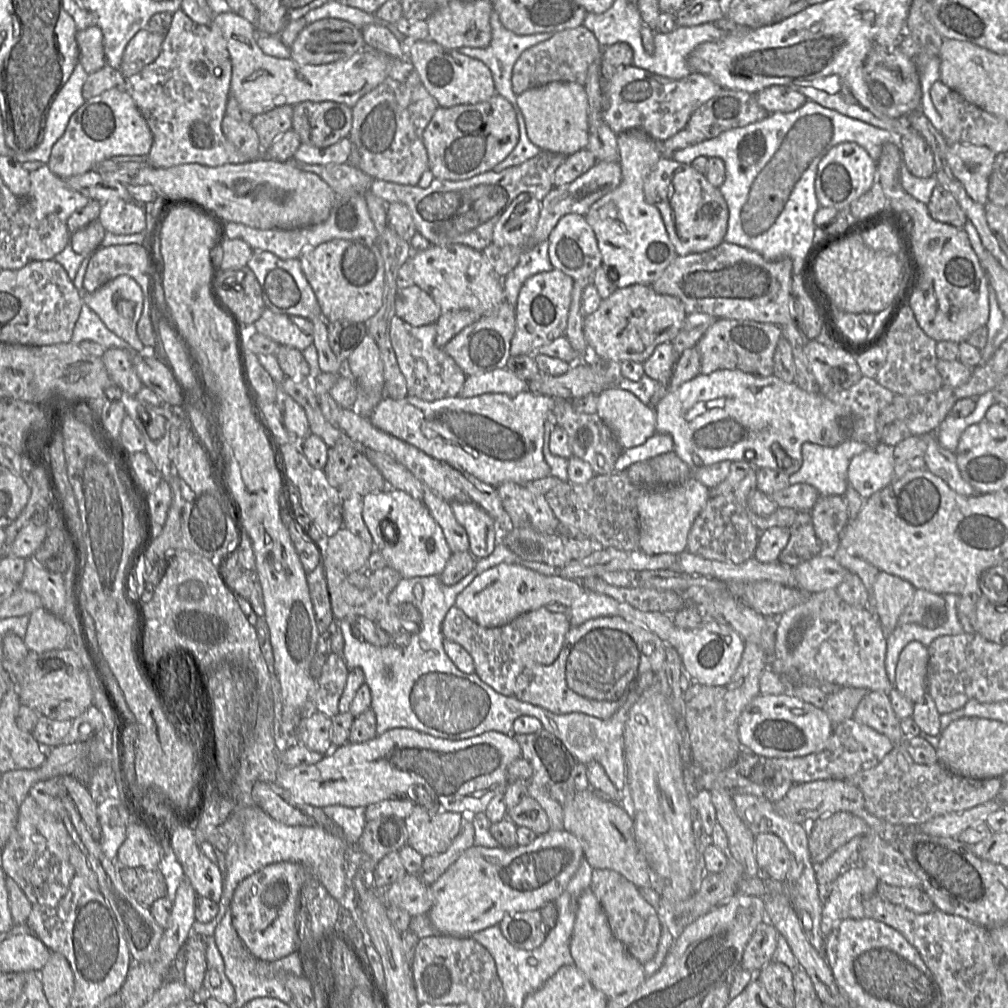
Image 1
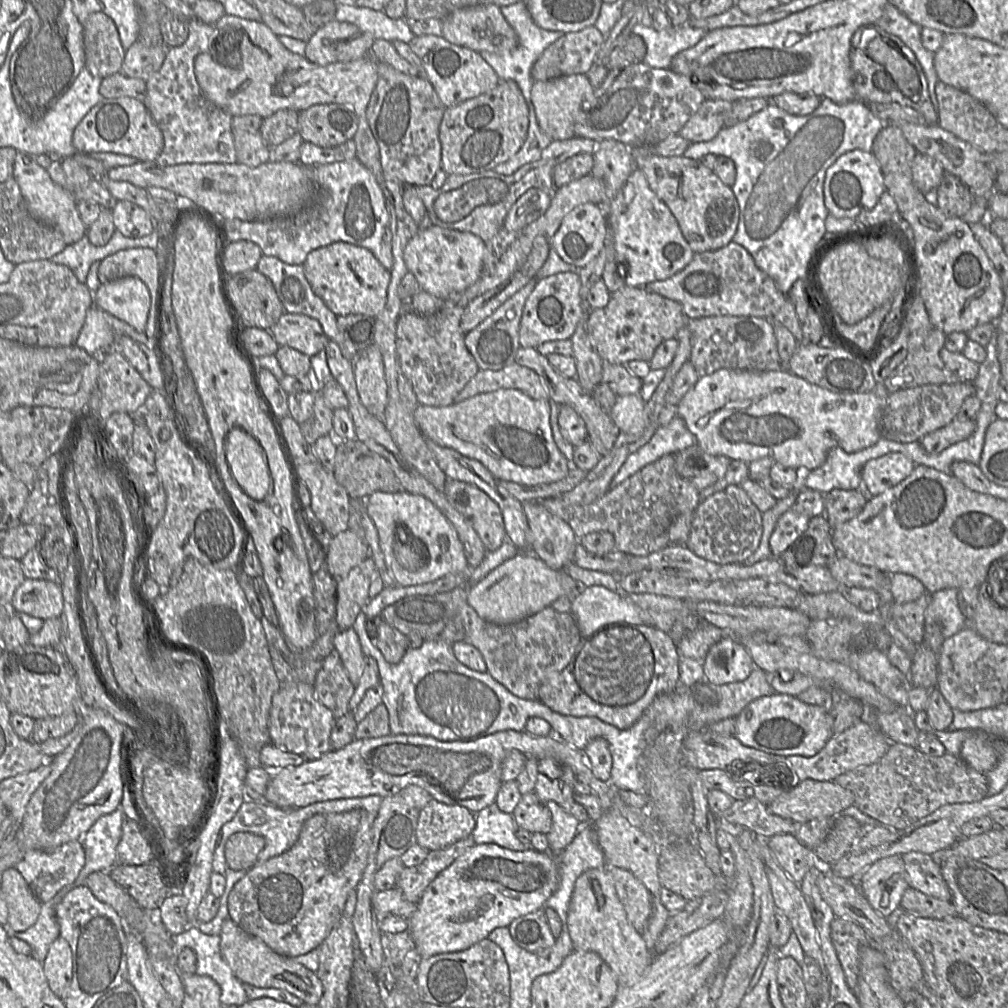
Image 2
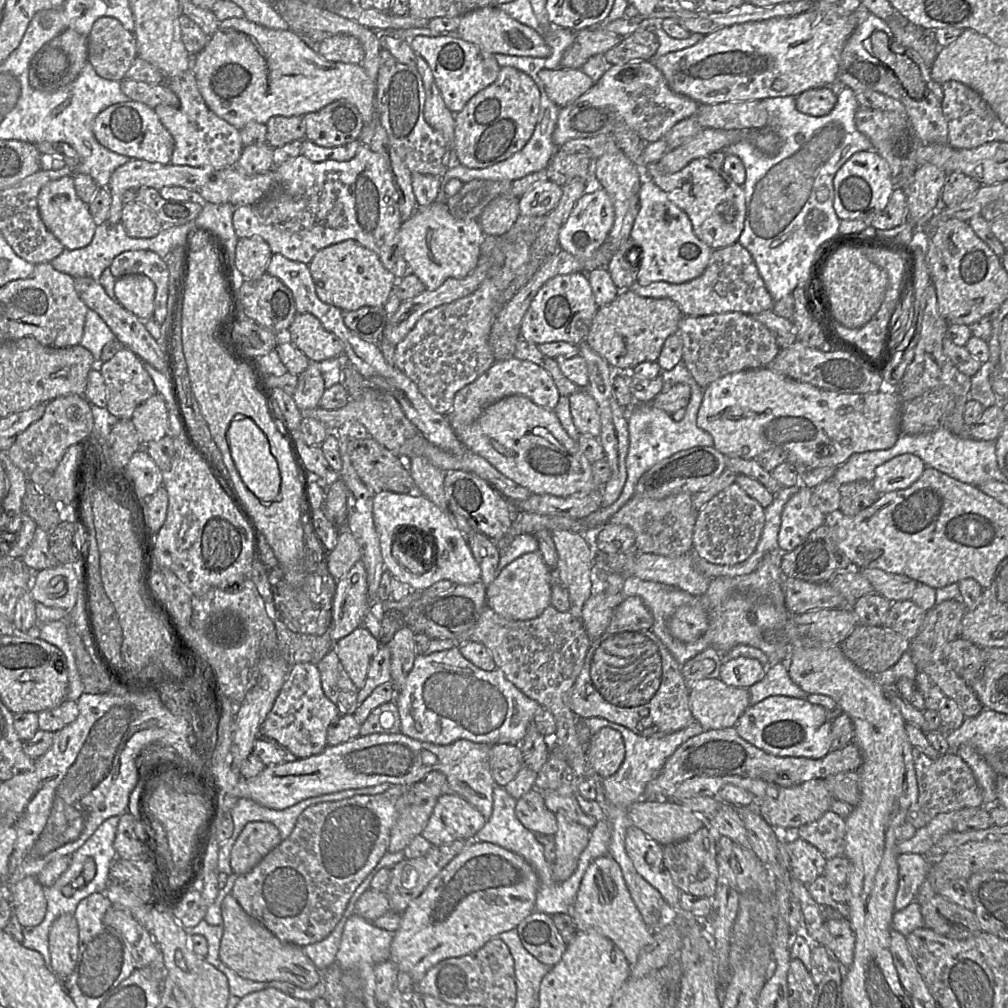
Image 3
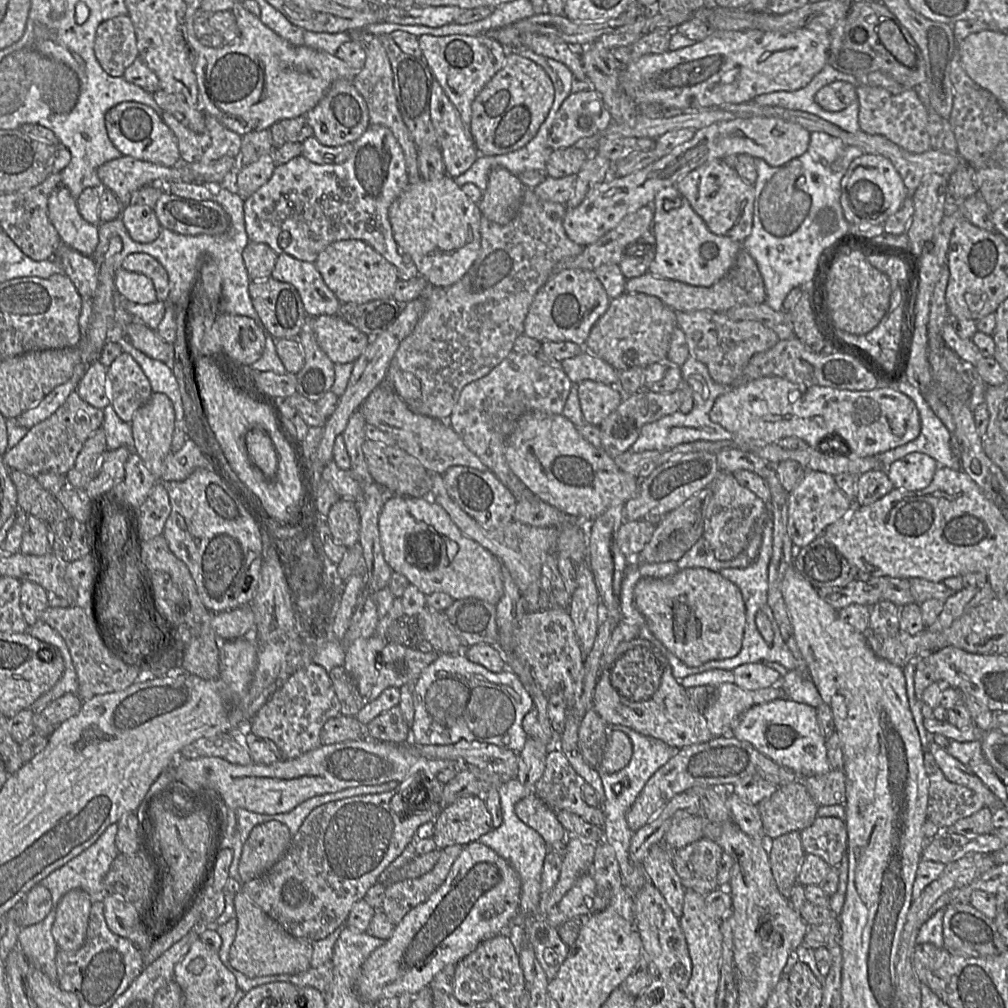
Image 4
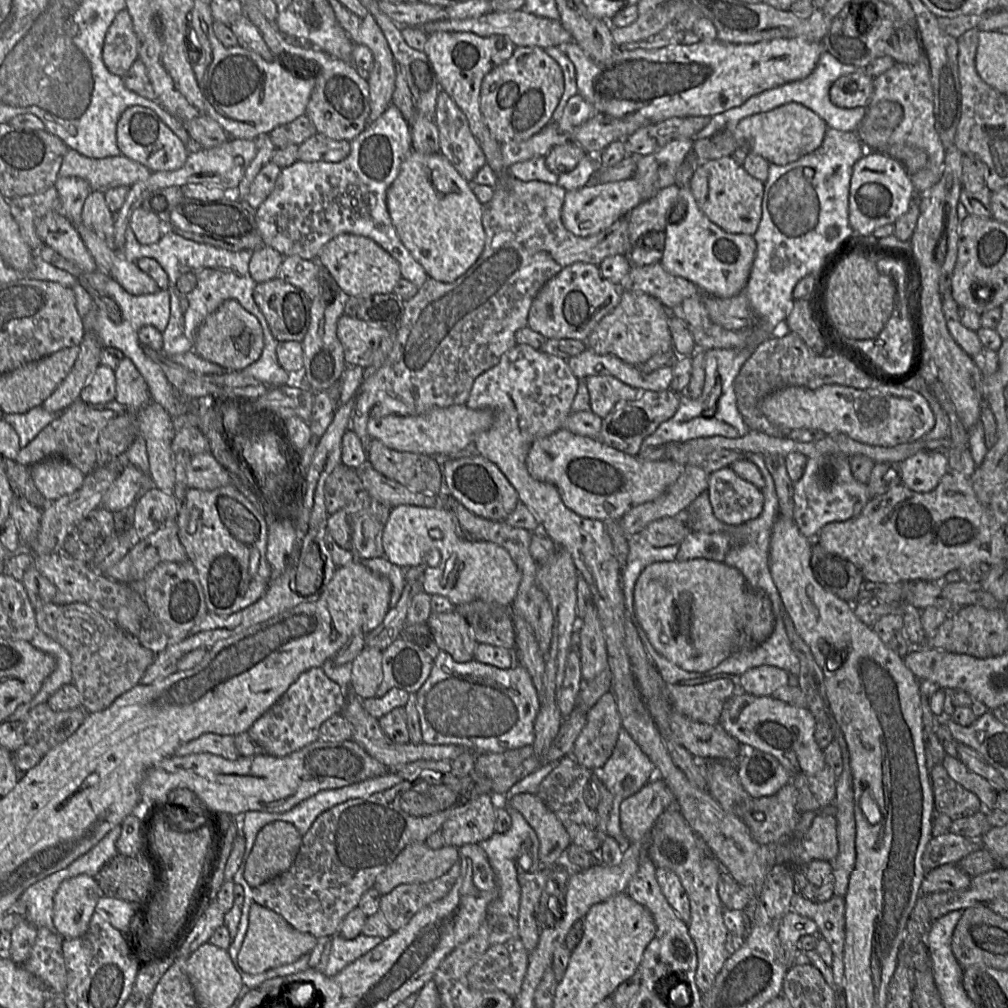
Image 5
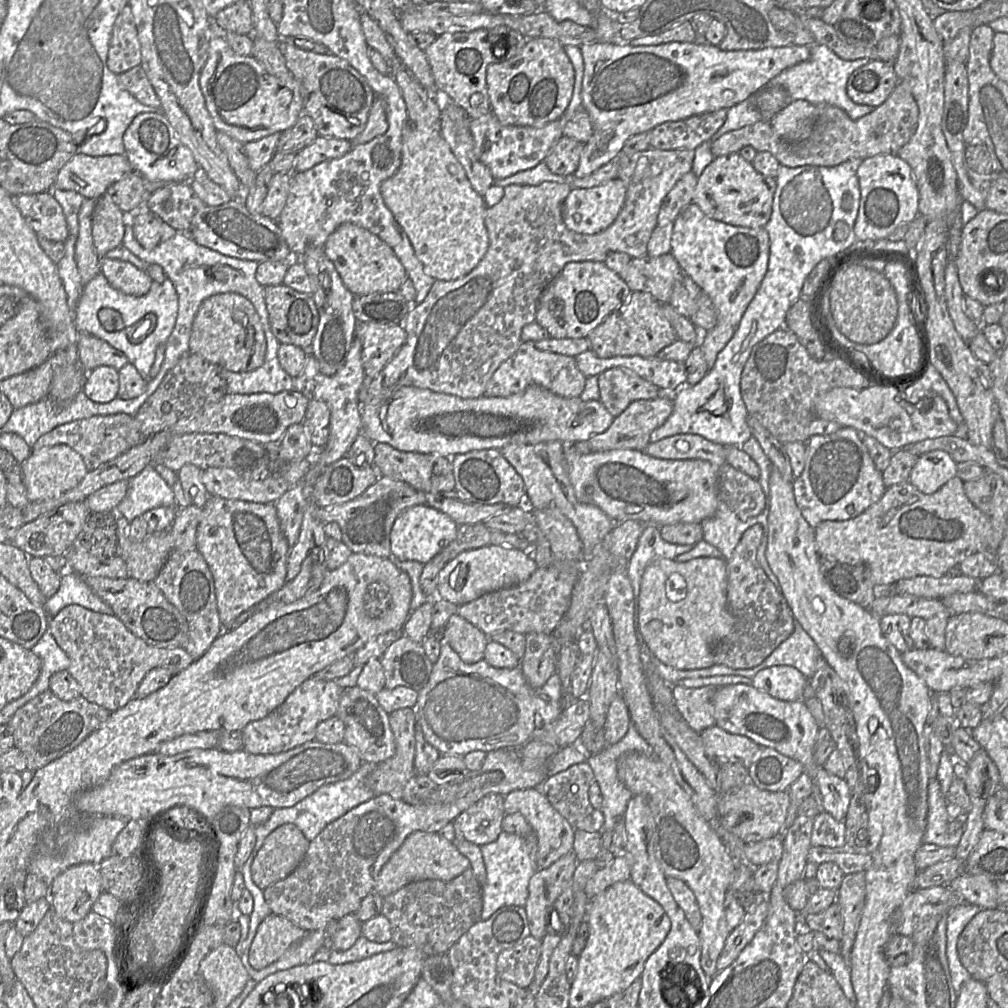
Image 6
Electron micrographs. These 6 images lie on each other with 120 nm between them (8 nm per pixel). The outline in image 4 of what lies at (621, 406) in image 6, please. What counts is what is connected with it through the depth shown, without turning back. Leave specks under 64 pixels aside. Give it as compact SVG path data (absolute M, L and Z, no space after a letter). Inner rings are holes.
M585 380L577 384L580 408L587 424L600 426L602 421L623 401L624 395L616 386Z

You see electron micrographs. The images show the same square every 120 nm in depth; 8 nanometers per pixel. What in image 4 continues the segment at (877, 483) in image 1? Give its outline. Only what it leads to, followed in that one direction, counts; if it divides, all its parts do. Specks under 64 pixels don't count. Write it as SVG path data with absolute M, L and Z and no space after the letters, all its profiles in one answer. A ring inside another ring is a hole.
M912 452L891 463L886 472L895 488L918 491L930 485L939 466L929 455Z

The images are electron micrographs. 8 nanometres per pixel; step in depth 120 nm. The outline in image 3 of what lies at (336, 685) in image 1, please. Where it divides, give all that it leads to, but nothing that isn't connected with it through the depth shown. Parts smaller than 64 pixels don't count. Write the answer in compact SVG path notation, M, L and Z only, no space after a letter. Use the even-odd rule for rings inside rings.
M331 649L318 663L321 686L326 697L332 701L339 716L353 715L358 707L359 689L344 669L334 649Z

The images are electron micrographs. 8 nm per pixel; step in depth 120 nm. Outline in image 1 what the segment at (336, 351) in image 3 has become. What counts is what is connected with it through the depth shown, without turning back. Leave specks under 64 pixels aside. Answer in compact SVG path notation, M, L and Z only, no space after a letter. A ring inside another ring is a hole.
M267 308L248 331L255 331L280 346L291 346L301 352L313 344L311 320L301 316L274 313Z

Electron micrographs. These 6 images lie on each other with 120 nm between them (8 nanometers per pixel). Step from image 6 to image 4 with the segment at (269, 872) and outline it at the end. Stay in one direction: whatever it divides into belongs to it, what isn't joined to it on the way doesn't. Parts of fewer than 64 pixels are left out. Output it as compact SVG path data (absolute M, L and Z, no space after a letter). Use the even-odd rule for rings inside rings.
M270 820L252 828L243 844L238 871L243 882L269 870L287 851L292 835L289 828Z

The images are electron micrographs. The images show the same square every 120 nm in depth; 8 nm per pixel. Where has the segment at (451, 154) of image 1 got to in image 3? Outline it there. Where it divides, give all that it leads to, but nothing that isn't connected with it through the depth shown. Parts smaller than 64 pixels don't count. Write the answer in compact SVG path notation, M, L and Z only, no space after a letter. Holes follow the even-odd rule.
M511 66L502 67L496 81L475 94L465 107L455 114L452 152L457 163L471 169L484 169L520 151L534 132L540 109L540 98L540 90L528 74Z

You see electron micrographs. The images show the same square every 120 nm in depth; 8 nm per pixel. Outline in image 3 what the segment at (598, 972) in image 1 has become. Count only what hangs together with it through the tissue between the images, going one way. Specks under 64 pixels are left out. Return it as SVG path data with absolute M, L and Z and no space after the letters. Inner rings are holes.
M609 854L596 858L585 870L570 915L578 931L594 929L610 939L624 953L631 968L637 962L641 951L653 937L653 930L645 924L630 896L619 865Z

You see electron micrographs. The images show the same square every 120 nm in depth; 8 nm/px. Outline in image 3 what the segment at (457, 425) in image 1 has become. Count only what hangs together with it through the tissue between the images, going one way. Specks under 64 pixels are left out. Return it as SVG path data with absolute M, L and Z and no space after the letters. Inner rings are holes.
M512 395L491 404L476 421L455 434L467 450L487 460L501 474L532 494L566 497L575 493L590 493L602 487L593 481L592 463L580 451L577 441L564 430L554 411L535 404L525 396Z

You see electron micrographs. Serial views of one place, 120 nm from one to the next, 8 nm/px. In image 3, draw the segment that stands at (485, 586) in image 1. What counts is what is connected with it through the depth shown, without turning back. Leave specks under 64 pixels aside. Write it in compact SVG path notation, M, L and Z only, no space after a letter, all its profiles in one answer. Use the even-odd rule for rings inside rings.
M524 554L507 566L486 586L486 605L499 615L512 620L530 620L538 617L551 605L552 570L541 554Z

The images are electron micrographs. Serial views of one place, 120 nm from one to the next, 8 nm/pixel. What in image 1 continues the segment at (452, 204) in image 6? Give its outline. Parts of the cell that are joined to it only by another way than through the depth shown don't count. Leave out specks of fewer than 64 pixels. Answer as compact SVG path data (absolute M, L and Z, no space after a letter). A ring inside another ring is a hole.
M462 244L430 245L414 251L409 262L413 267L414 283L432 297L442 312L470 310L481 318L491 315L505 300L503 278L495 273L483 251Z

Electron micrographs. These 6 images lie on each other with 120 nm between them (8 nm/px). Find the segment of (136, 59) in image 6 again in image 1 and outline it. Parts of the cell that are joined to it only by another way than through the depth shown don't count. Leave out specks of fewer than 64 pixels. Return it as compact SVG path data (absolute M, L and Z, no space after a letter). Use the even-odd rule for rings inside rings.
M91 26L76 34L78 45L78 63L88 74L94 73L106 65L103 33L98 26Z

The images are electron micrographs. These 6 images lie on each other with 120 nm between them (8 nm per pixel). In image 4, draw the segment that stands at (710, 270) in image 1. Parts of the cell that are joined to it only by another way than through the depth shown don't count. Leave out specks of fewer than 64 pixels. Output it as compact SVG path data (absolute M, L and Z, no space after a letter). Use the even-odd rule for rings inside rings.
M744 248L738 252L735 262L728 272L711 286L694 286L646 272L641 276L627 279L625 291L656 296L675 312L694 310L726 312L736 306L754 306L764 303L766 298L763 278L757 264Z

